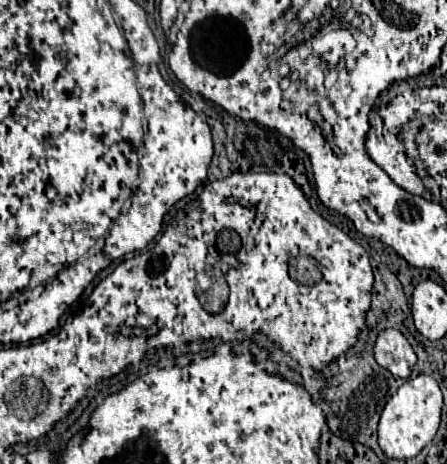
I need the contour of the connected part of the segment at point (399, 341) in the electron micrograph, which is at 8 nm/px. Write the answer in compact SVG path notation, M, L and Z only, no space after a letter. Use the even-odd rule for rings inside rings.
M383 330L377 336L375 360L379 362L379 366L387 368L393 376L407 380L417 362L417 356L401 332Z

